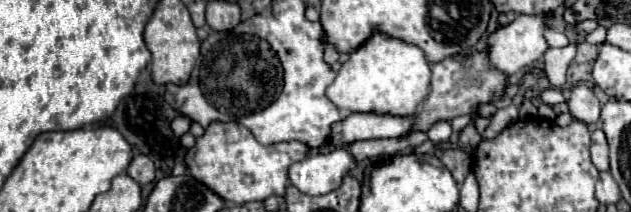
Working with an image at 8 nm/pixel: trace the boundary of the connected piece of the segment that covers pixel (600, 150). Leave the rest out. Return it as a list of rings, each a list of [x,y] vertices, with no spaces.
[[[603,130],[591,132],[591,160],[599,172],[609,170],[609,146],[607,146]]]

